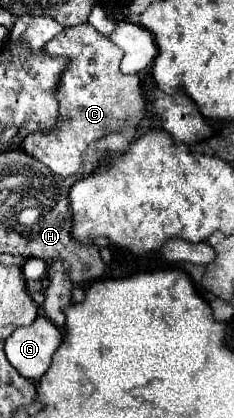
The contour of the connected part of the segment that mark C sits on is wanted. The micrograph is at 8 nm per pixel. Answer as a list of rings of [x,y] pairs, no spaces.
[[[89,23],[65,27],[65,31],[47,41],[43,53],[69,59],[69,65],[61,73],[57,85],[59,119],[51,131],[27,135],[21,147],[29,157],[39,159],[53,173],[61,177],[71,177],[79,171],[81,155],[89,147],[89,143],[117,133],[125,125],[137,127],[145,117],[147,103],[141,91],[141,77],[123,75],[119,71],[123,51]]]

